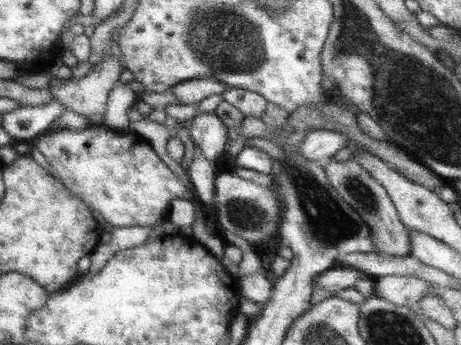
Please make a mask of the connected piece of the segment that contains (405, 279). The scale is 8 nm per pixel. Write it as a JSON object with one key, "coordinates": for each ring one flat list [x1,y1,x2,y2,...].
{"coordinates":[[384,276,378,280,375,280,374,295,379,295,380,299,386,299,394,305,413,308,415,304,426,295,426,292,430,290,430,283,424,281,424,279,418,279,418,277,410,276]]}

